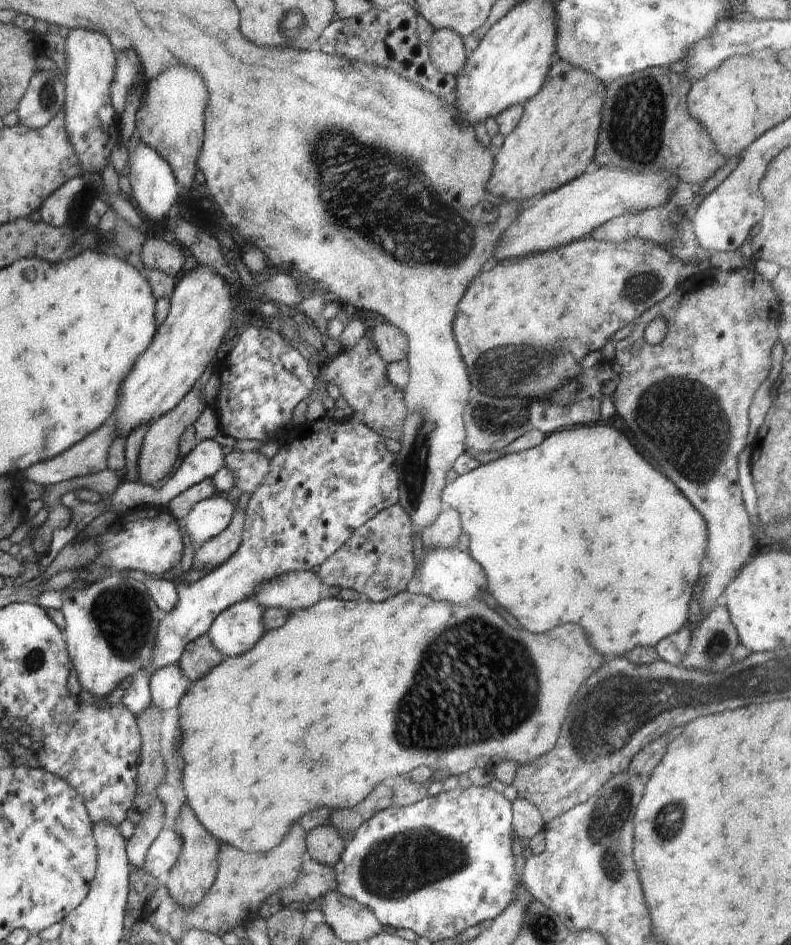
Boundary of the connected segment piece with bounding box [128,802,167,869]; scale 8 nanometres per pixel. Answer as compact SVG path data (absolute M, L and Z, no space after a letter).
M152 802L152 806L138 820L138 824L134 828L134 834L128 840L128 856L132 861L131 866L144 868L146 852L165 825L167 825L167 820L164 816L163 803Z

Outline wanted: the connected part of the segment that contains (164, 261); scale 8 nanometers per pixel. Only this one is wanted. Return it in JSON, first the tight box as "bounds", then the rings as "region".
{"bounds":[141,238,185,277],"region":[[[160,238],[146,239],[143,244],[141,257],[147,269],[161,270],[168,276],[173,277],[182,270],[185,262],[184,251]]]}

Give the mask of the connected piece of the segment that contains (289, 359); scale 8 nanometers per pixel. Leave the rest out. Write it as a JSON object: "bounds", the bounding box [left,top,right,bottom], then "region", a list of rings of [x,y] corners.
{"bounds":[215,326,318,440],"region":[[[248,326],[218,373],[220,388],[215,401],[219,432],[235,440],[273,439],[276,430],[291,421],[294,408],[318,389],[310,364],[277,328]]]}

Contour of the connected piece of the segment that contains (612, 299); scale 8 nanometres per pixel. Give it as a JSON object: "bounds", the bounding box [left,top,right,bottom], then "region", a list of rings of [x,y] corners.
{"bounds":[454,236,700,406],"region":[[[590,236],[558,246],[552,252],[542,252],[540,256],[522,256],[508,264],[502,262],[494,266],[476,276],[478,280],[471,281],[454,318],[454,336],[473,391],[491,397],[528,398],[538,402],[556,400],[562,406],[570,404],[580,390],[578,376],[584,356],[601,350],[614,332],[632,324],[642,312],[674,292],[680,280],[696,272],[700,274],[697,261],[686,264],[656,242],[633,238],[619,245],[600,242]]]}

